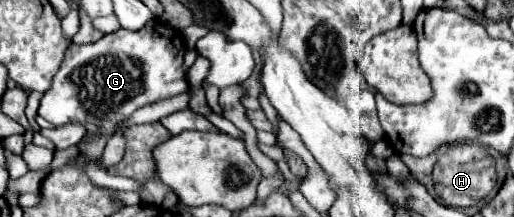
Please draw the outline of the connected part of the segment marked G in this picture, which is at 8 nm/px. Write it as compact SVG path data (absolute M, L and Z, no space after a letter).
M149 21L141 31L119 29L95 43L71 45L37 113L53 125L81 123L91 133L113 131L133 111L187 91L185 71L181 69L183 55L181 31L175 33L173 27L159 21Z

